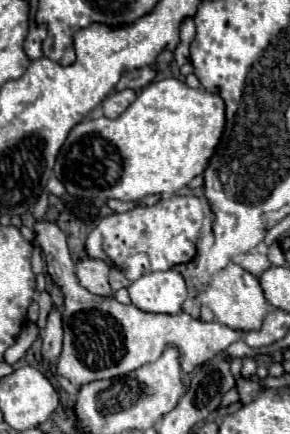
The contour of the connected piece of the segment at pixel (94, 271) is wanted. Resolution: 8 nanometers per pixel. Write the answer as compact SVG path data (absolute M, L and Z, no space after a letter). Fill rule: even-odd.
M84 258L76 264L76 276L80 286L96 296L112 296L112 288L108 284L110 266L104 260L90 260Z

